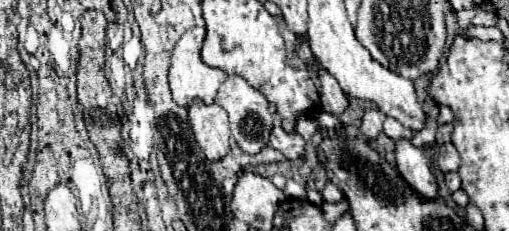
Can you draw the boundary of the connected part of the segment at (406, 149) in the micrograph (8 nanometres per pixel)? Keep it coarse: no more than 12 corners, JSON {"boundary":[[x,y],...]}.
{"boundary":[[411,139],[395,141],[401,177],[423,197],[437,197],[429,159]]}

